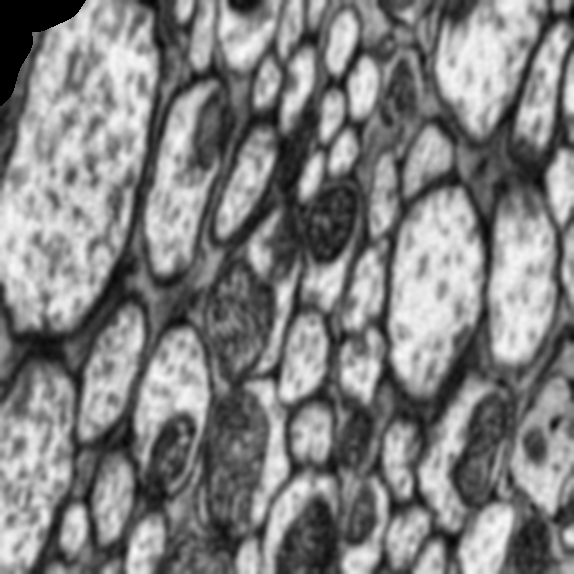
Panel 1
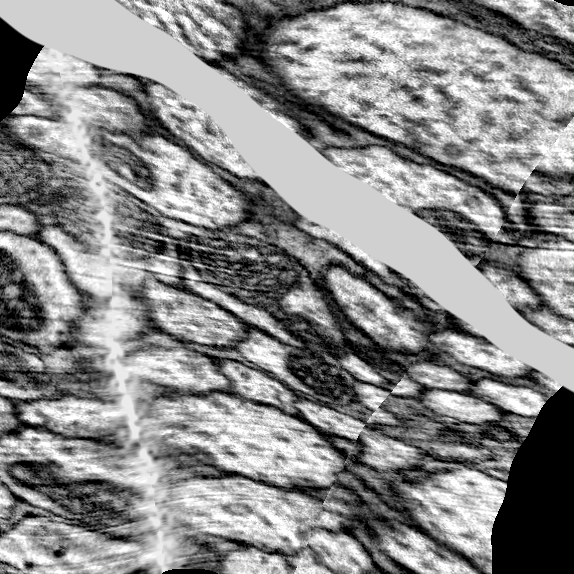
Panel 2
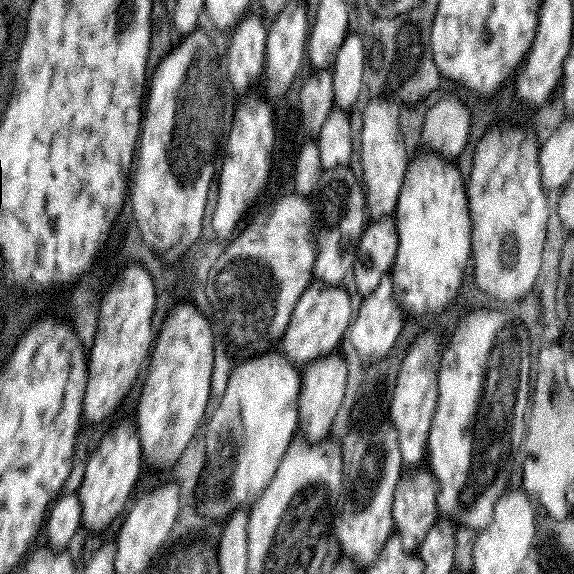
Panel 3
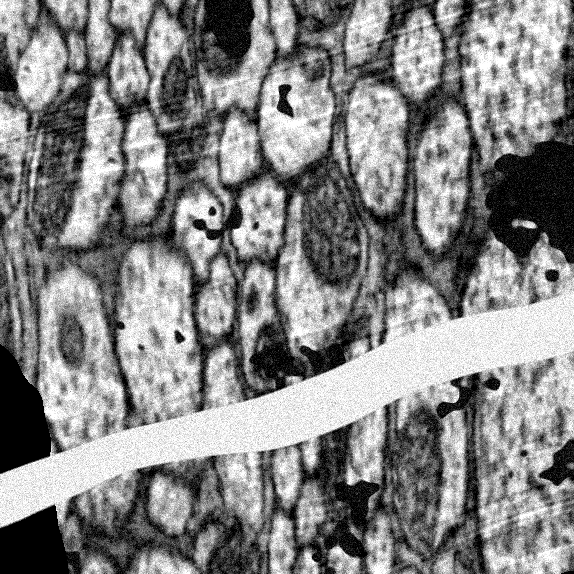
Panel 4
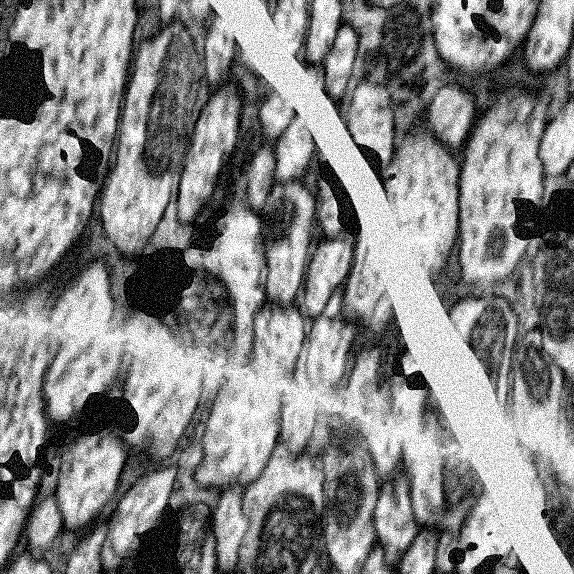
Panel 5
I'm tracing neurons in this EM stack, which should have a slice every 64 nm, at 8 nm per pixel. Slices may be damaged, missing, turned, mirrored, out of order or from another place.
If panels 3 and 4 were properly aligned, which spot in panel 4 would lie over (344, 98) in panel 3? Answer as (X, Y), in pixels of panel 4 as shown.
(278, 515)

